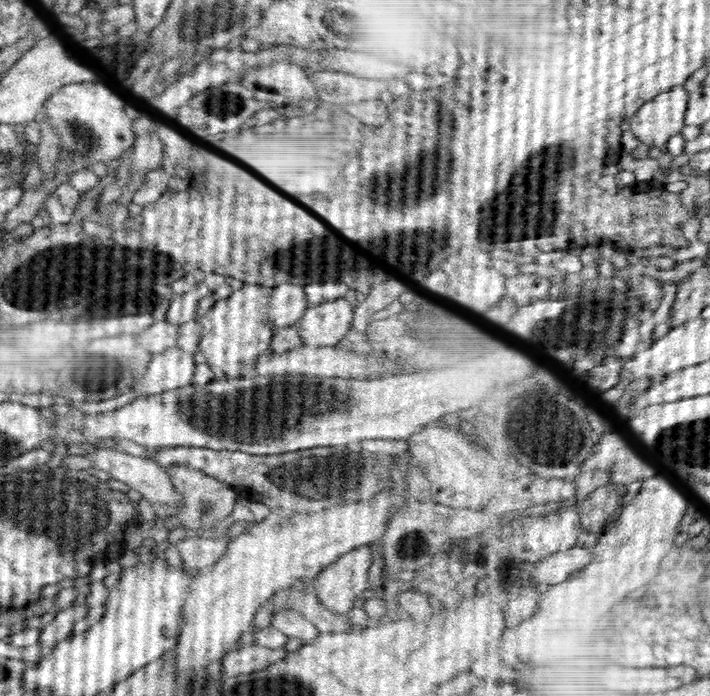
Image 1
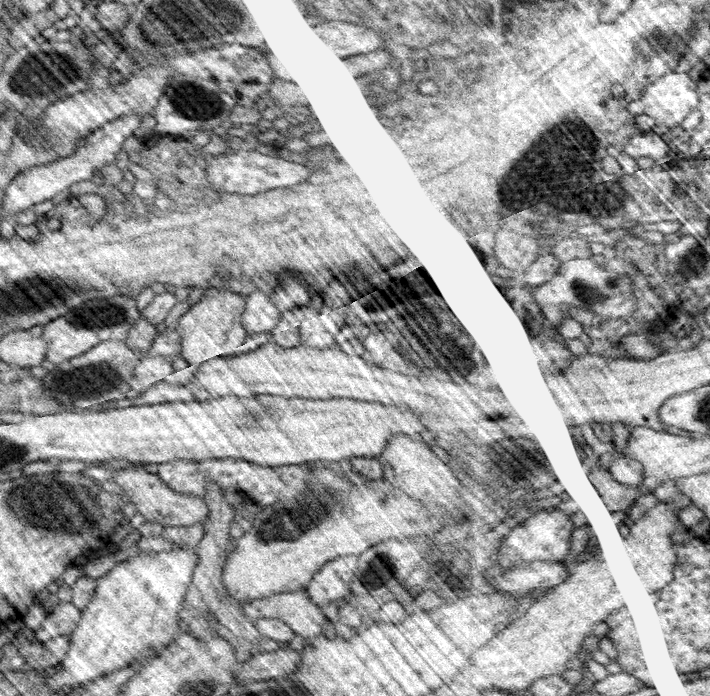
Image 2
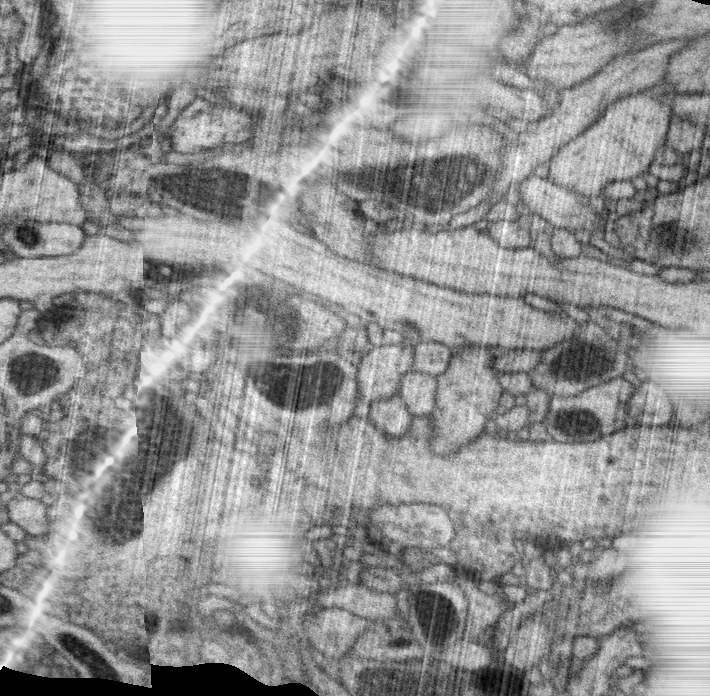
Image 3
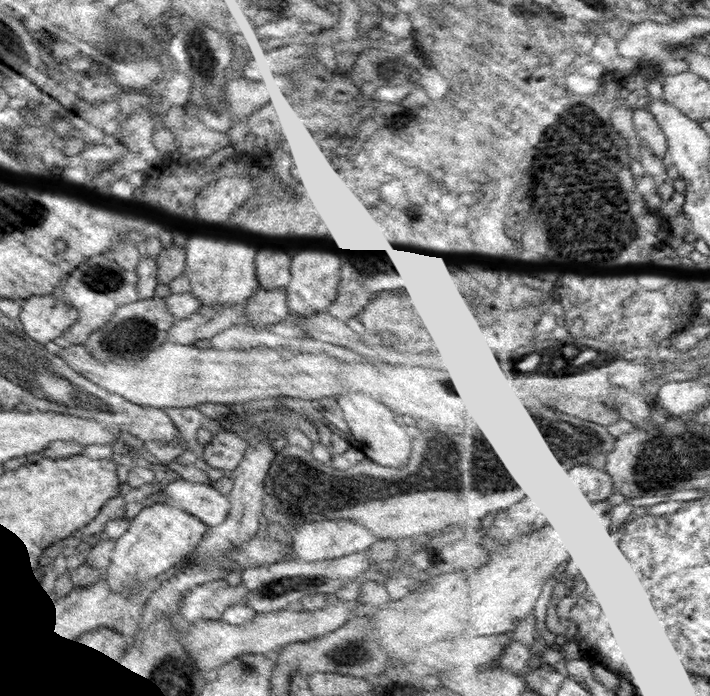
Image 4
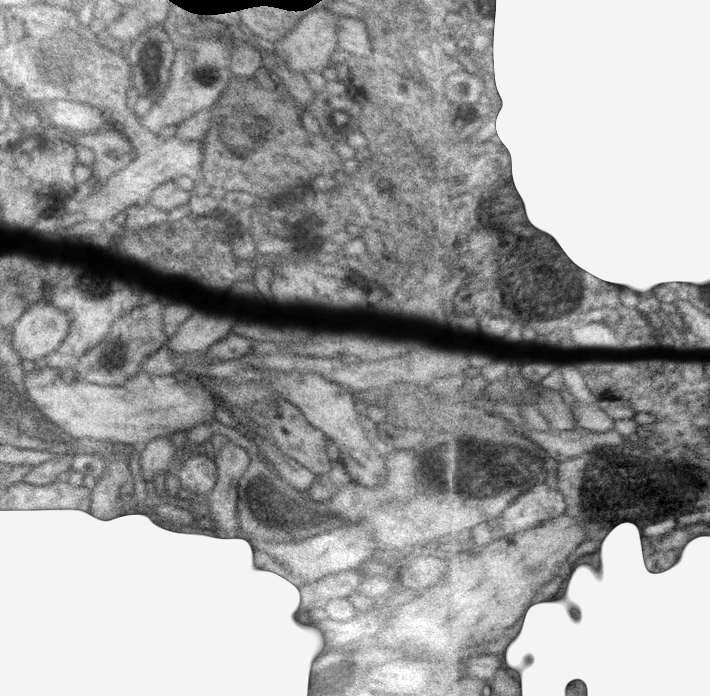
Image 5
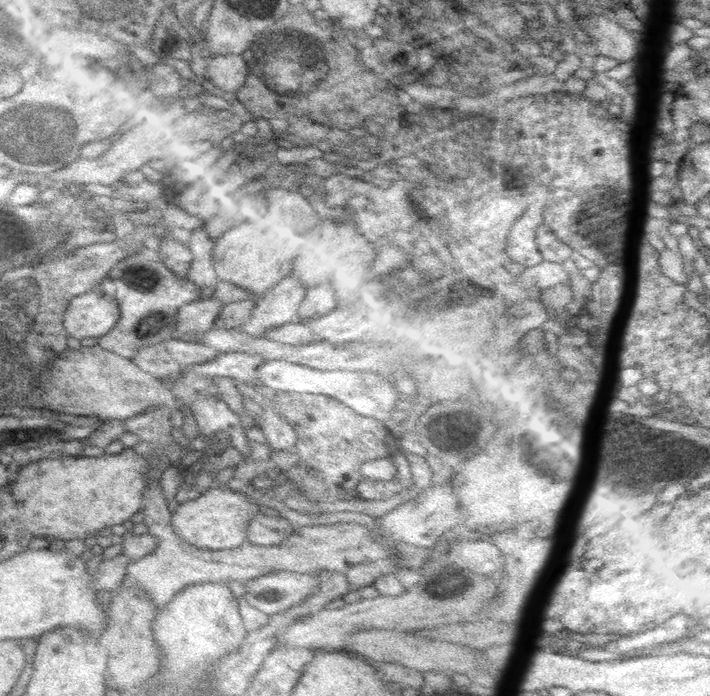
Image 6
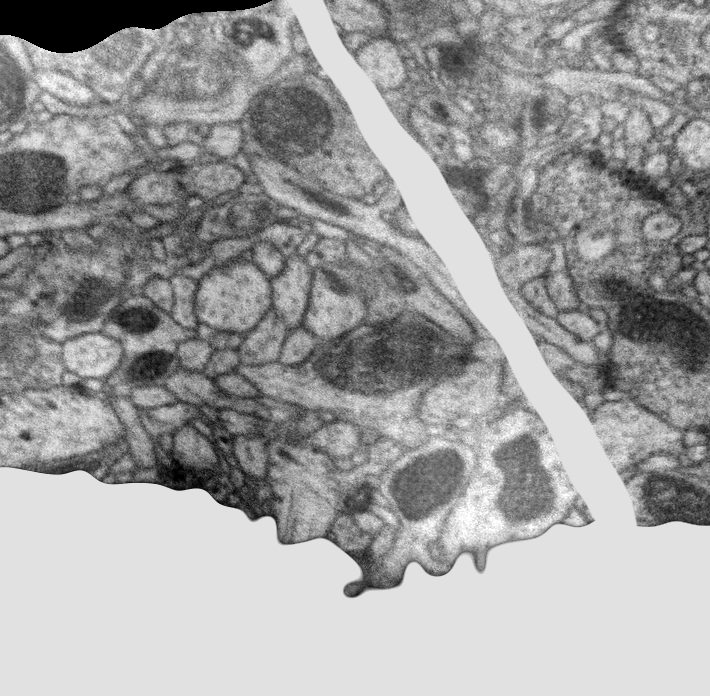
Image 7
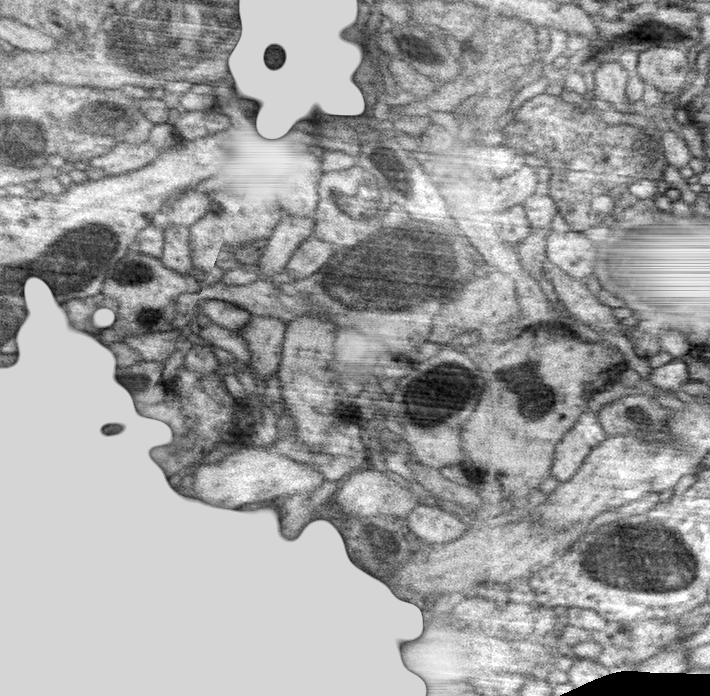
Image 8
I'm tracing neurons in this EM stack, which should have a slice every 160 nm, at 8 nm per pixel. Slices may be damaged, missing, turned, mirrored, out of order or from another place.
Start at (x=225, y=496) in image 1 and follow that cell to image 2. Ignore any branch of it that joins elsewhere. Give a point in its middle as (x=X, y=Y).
(x=181, y=477)

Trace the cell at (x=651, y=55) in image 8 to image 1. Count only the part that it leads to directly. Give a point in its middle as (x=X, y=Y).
(x=657, y=123)

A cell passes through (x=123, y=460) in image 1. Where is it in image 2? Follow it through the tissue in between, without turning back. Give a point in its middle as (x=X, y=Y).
(x=152, y=499)

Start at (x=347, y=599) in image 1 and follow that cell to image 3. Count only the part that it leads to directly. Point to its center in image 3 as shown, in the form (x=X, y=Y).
(x=418, y=126)

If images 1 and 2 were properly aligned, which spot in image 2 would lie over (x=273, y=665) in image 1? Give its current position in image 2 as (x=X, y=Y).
(x=269, y=672)

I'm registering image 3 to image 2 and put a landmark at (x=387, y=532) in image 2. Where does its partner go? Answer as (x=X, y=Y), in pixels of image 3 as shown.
(x=359, y=140)

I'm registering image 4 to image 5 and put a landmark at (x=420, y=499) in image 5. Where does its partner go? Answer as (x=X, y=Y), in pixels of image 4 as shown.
(x=436, y=483)

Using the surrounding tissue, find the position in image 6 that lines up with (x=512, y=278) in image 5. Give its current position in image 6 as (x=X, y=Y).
(x=576, y=212)

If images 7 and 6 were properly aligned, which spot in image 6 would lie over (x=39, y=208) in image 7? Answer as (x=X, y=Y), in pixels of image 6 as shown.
(x=49, y=160)

